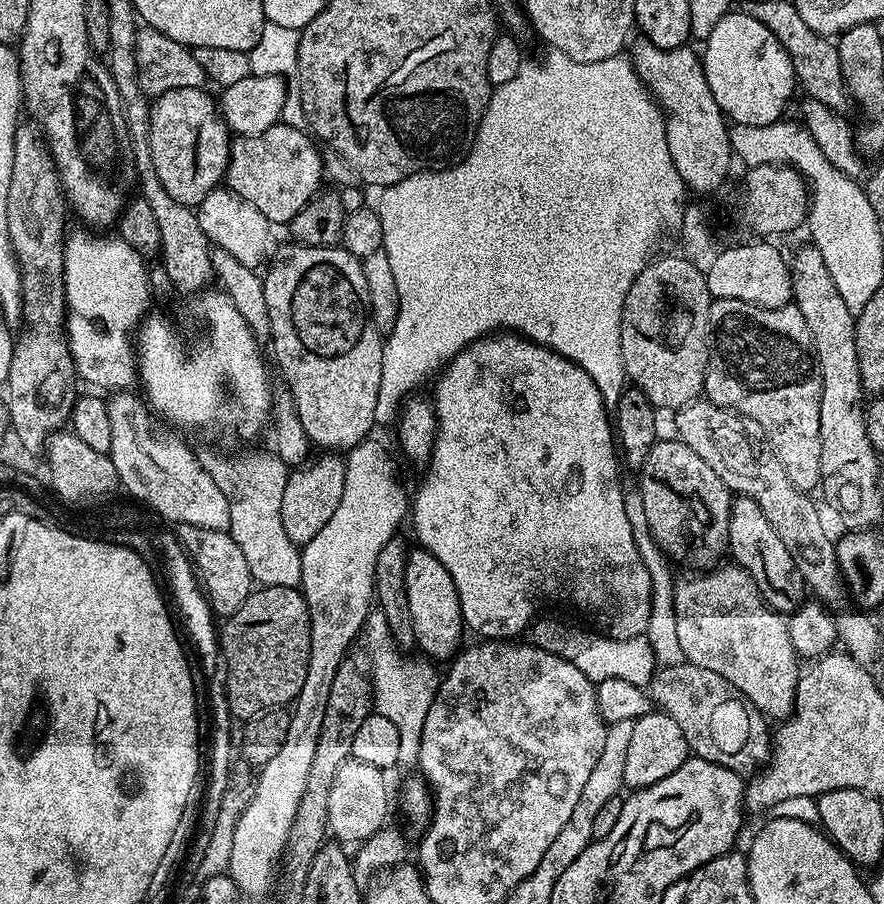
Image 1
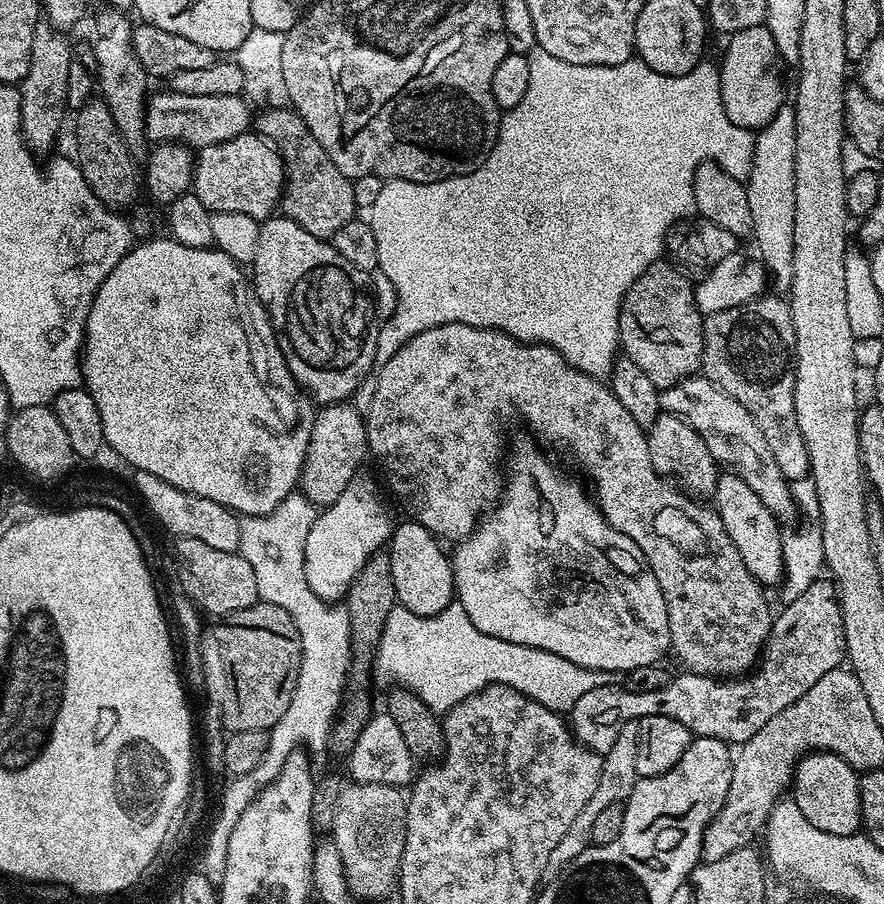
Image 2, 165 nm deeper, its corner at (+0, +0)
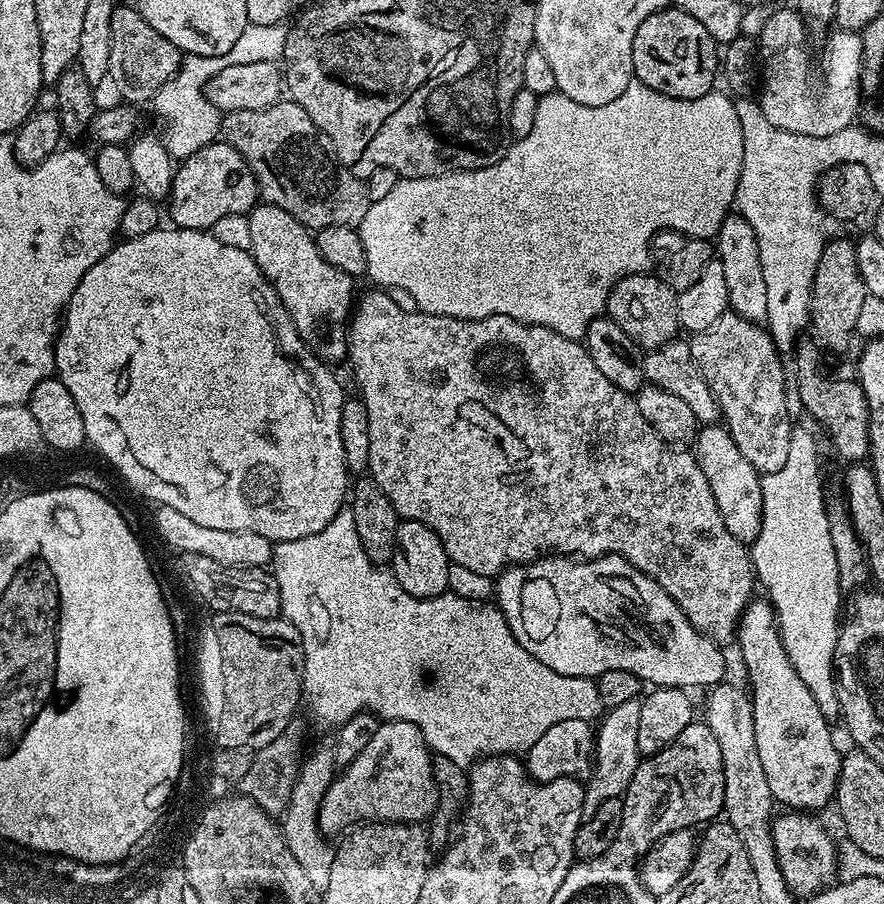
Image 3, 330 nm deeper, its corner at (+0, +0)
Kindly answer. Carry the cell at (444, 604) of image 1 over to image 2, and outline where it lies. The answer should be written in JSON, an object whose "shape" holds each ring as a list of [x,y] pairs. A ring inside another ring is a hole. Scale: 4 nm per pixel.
{"shape":[[[397,523],[392,529],[390,547],[390,574],[394,578],[394,590],[399,607],[419,616],[437,616],[454,600],[452,583],[452,561],[449,553],[443,552],[441,541],[421,524]]]}

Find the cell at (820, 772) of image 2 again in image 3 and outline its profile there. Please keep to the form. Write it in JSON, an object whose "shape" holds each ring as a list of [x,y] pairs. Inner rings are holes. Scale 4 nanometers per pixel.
{"shape":[[[767,599],[748,601],[734,640],[740,643],[740,656],[748,671],[754,737],[773,801],[781,800],[792,810],[816,810],[812,808],[824,808],[827,804],[829,807],[836,794],[842,752],[832,741],[829,717],[822,714],[814,694],[798,678],[796,667],[782,646],[776,610]]]}

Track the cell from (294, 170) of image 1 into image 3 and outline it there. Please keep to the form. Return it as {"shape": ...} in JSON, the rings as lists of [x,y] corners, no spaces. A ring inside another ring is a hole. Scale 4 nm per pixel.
{"shape":[[[213,142],[198,150],[194,154],[183,157],[179,161],[176,173],[172,179],[172,193],[166,201],[166,216],[177,228],[189,228],[199,232],[210,230],[218,218],[226,218],[226,214],[238,214],[243,216],[252,211],[258,203],[258,189],[256,179],[248,163],[244,161],[238,150],[227,142]]]}

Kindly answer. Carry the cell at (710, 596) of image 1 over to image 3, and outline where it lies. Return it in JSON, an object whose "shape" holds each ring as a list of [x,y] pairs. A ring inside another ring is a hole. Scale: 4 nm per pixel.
{"shape":[[[372,290],[376,292],[368,292],[364,297],[357,299],[354,304],[354,311],[350,317],[350,327],[348,330],[348,355],[347,363],[352,363],[356,367],[356,380],[360,383],[359,399],[364,401],[366,406],[367,417],[369,418],[369,462],[367,471],[370,473],[371,480],[382,490],[382,494],[386,494],[386,498],[390,498],[390,506],[394,506],[396,515],[401,520],[413,520],[414,522],[422,522],[426,526],[430,526],[430,530],[434,530],[434,534],[438,534],[438,538],[442,542],[442,546],[446,550],[449,561],[458,566],[466,566],[469,570],[474,570],[477,574],[495,577],[506,568],[511,568],[513,564],[526,564],[529,560],[537,559],[541,554],[571,554],[576,558],[595,558],[598,556],[621,556],[626,558],[638,570],[642,570],[650,578],[654,578],[654,582],[658,582],[658,586],[662,586],[662,590],[666,590],[666,594],[670,594],[670,598],[674,598],[674,602],[682,610],[682,614],[686,614],[686,618],[694,625],[703,636],[715,641],[720,646],[727,645],[727,640],[731,641],[736,635],[736,629],[740,627],[740,616],[744,613],[744,608],[748,601],[753,599],[752,584],[754,588],[754,573],[752,571],[752,558],[749,549],[741,544],[738,538],[734,538],[734,534],[730,534],[730,530],[726,530],[726,526],[722,522],[722,514],[718,514],[718,506],[714,502],[714,494],[710,490],[710,482],[706,482],[706,474],[702,474],[702,466],[698,466],[695,455],[691,451],[685,450],[680,446],[673,446],[665,442],[660,435],[654,430],[654,426],[650,426],[650,422],[646,422],[646,418],[642,418],[642,413],[638,411],[635,399],[629,393],[618,390],[618,386],[614,386],[614,382],[610,382],[610,378],[602,375],[602,370],[598,370],[598,366],[594,366],[594,358],[590,358],[587,348],[579,340],[571,340],[562,334],[558,334],[549,328],[542,326],[534,326],[533,324],[523,324],[514,318],[506,318],[505,316],[491,316],[490,318],[482,318],[481,320],[459,320],[458,318],[450,318],[449,316],[435,316],[429,312],[407,312],[406,310],[398,310],[396,305],[387,291]]]}

